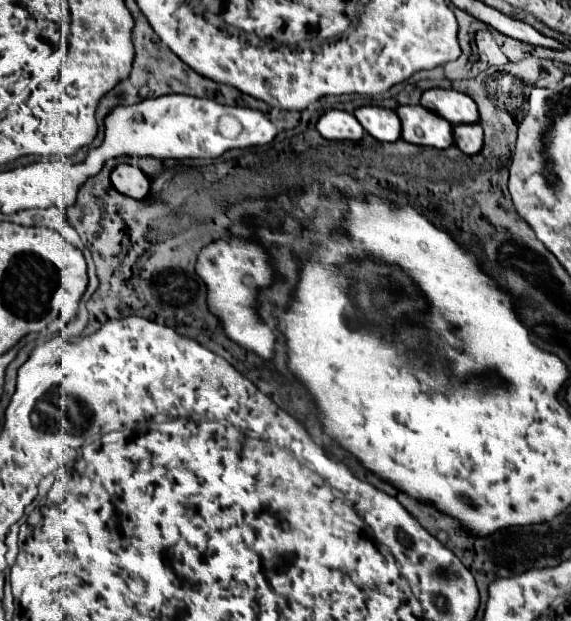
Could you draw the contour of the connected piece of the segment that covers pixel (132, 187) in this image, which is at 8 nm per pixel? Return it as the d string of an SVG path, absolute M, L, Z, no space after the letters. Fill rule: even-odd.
M117 165L111 173L111 183L117 191L133 199L147 197L151 187L151 179L135 165Z

